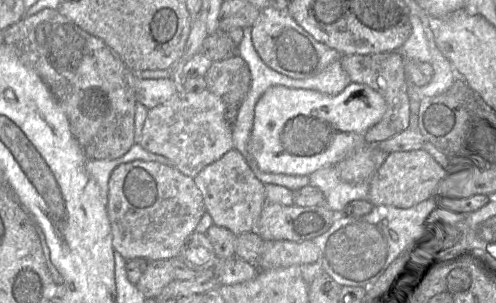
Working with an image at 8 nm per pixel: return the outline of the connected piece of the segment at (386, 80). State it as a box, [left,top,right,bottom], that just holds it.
[339,51,410,145]

